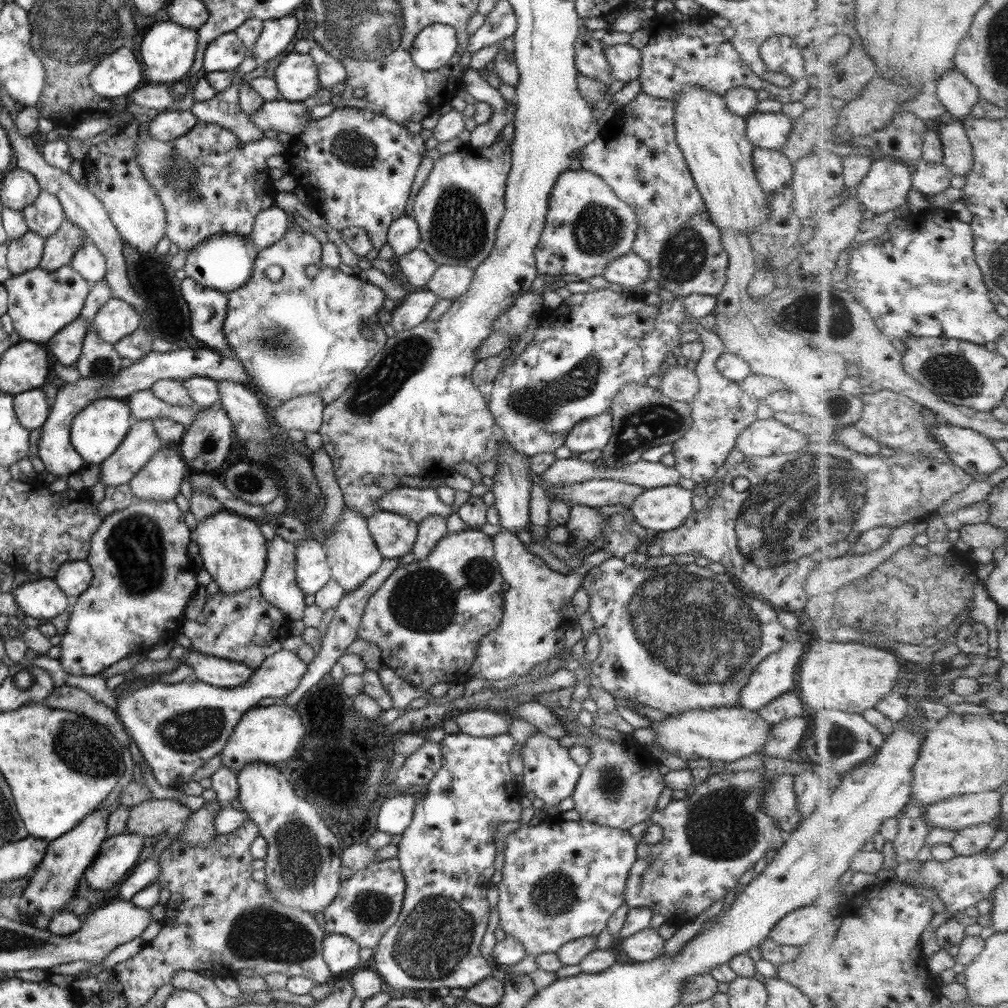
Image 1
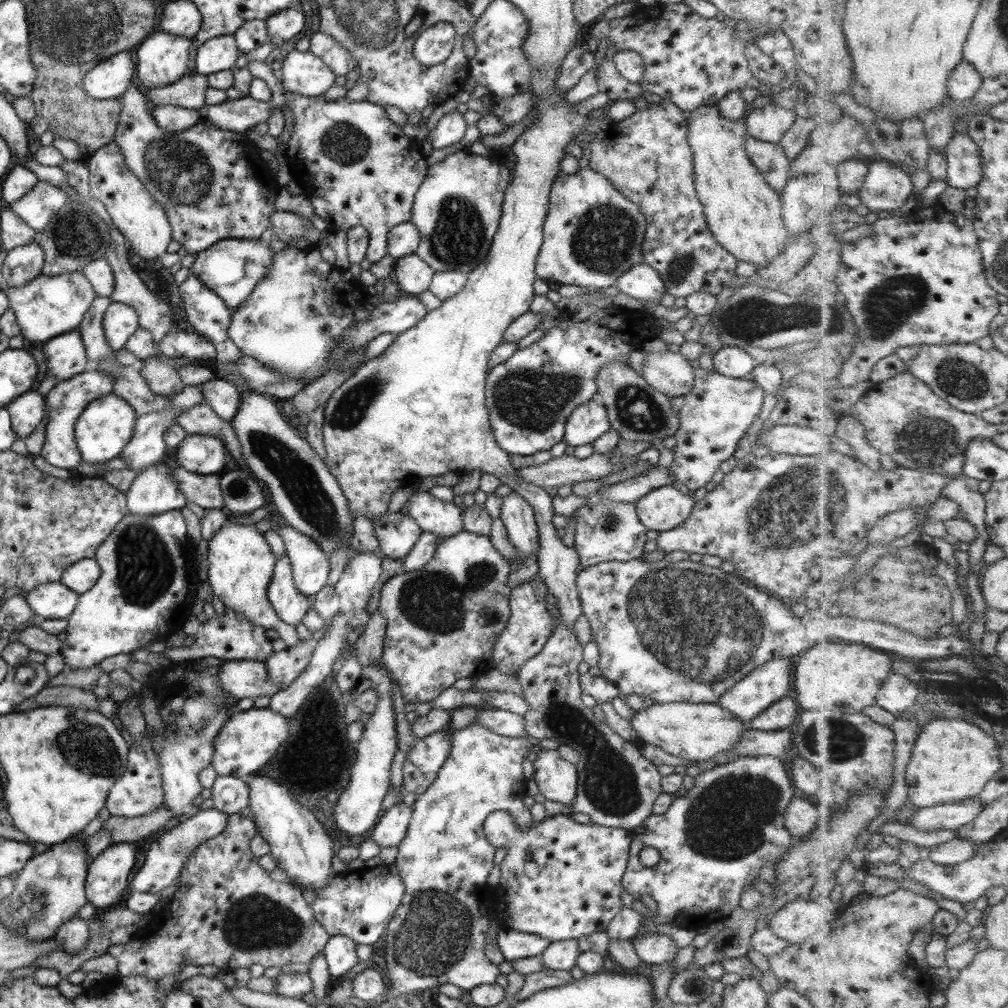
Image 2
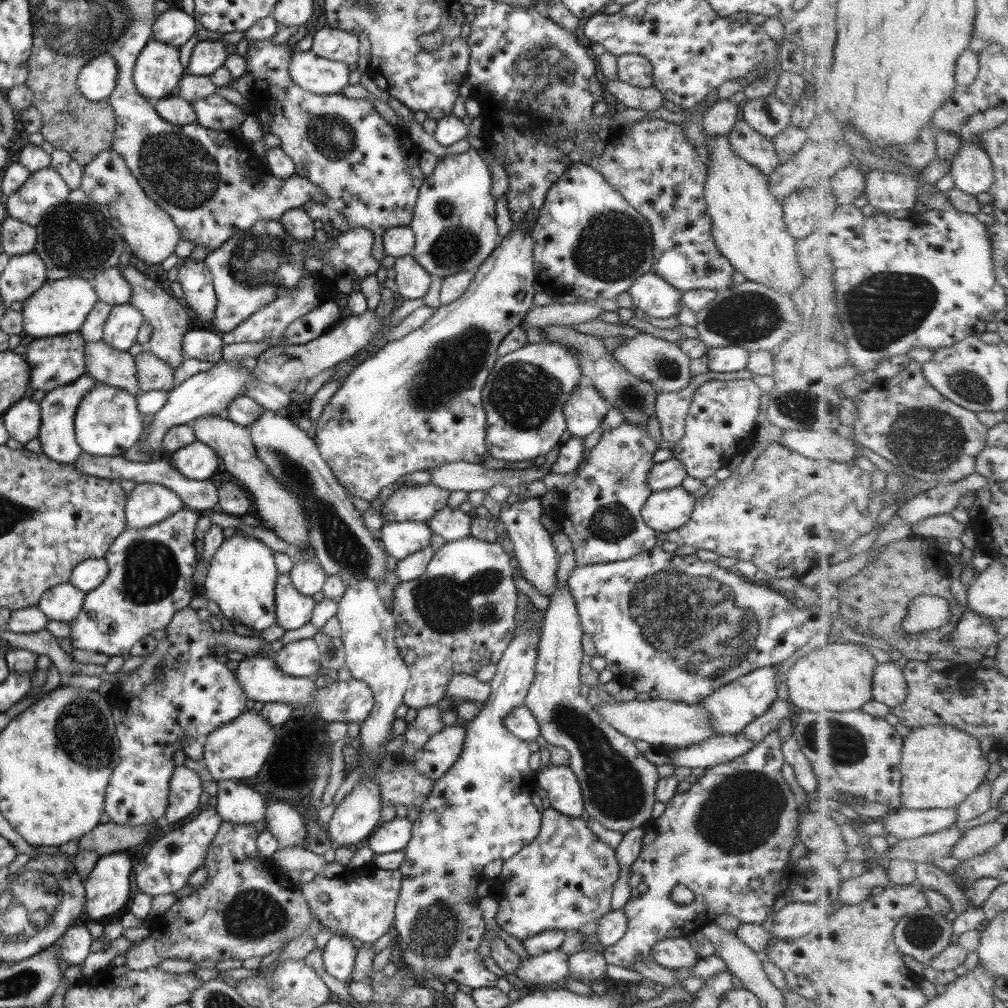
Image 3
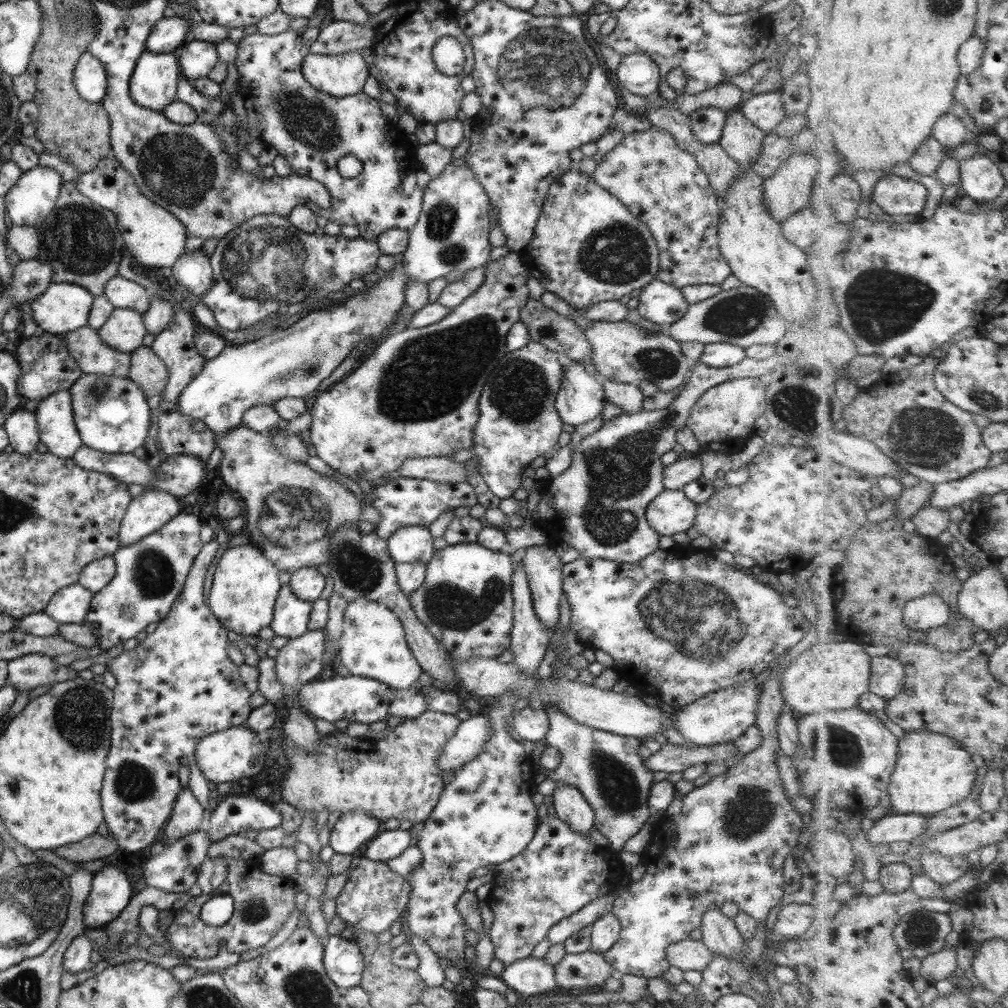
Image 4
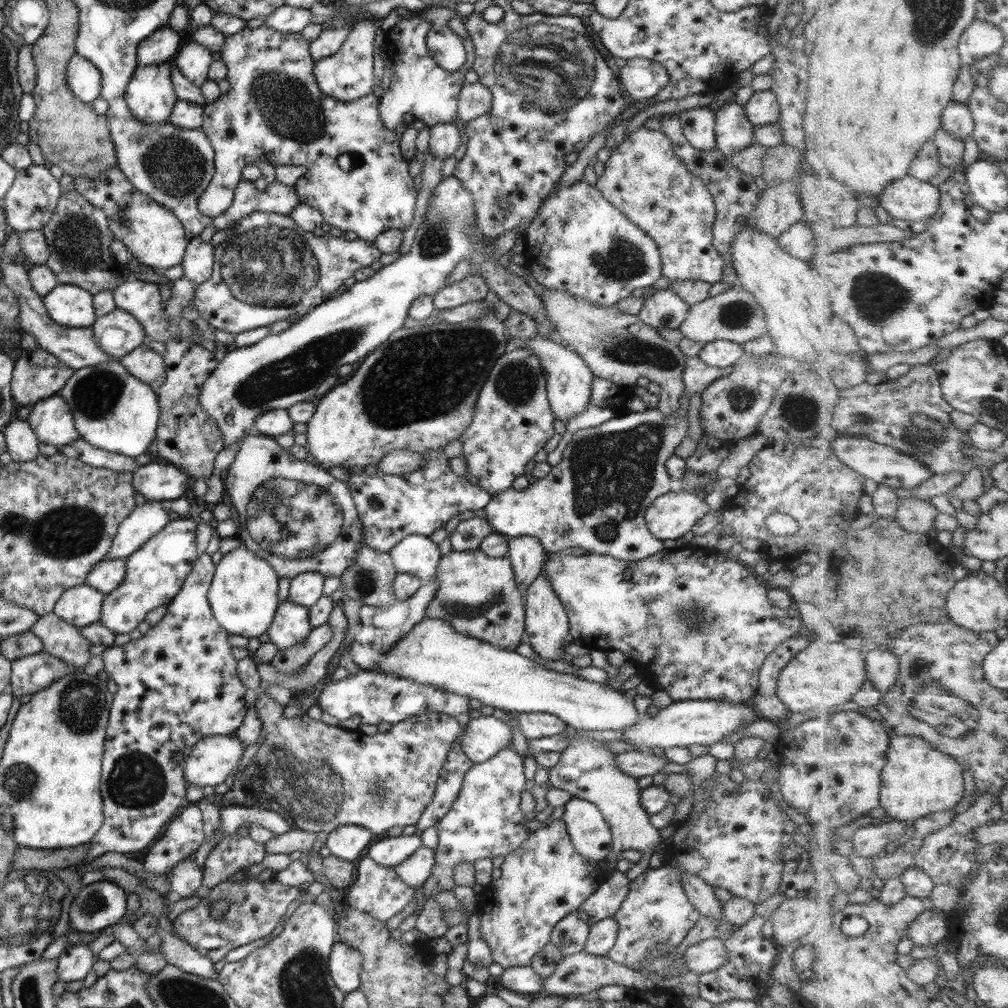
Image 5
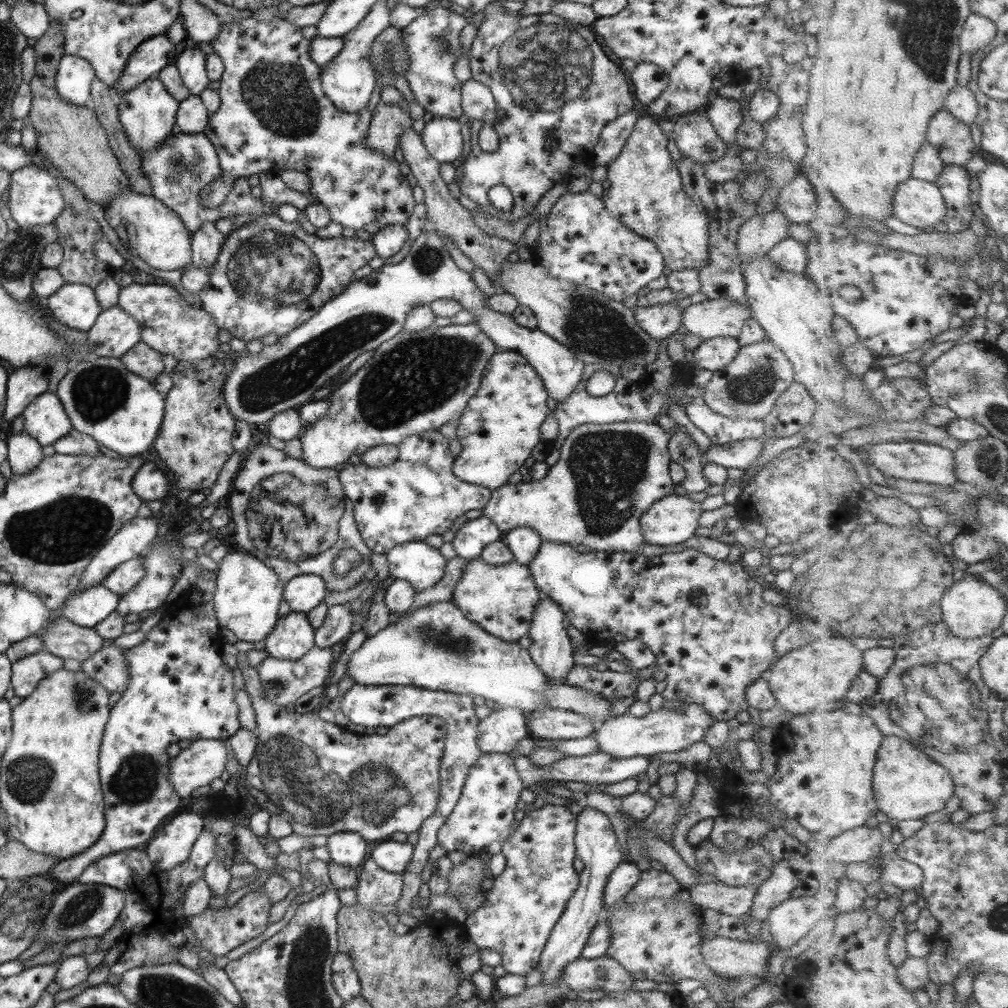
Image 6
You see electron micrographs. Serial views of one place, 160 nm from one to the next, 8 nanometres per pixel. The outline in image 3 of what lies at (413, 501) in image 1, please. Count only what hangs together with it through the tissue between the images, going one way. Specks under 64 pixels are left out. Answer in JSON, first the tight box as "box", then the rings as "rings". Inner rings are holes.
{"box":[425,506,472,541],"rings":[[[445,506],[434,512],[425,523],[433,534],[439,534],[445,541],[452,541],[469,535],[471,519],[472,514]]]}

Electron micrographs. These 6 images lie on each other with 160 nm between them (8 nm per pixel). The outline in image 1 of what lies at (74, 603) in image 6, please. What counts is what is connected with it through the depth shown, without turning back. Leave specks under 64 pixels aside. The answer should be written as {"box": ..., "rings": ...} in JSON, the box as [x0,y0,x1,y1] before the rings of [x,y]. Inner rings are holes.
{"box":[10,579,68,619],"rings":[[[51,579],[27,580],[10,591],[25,617],[52,619],[66,608],[68,598]]]}

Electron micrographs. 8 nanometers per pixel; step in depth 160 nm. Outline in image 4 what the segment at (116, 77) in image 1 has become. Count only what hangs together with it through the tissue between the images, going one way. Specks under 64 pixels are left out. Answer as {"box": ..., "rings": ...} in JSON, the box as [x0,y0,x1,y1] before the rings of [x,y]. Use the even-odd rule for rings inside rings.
{"box":[72,51,106,104],"rings":[[[85,51],[77,61],[72,81],[77,94],[87,102],[99,104],[105,96],[106,72],[100,60]]]}

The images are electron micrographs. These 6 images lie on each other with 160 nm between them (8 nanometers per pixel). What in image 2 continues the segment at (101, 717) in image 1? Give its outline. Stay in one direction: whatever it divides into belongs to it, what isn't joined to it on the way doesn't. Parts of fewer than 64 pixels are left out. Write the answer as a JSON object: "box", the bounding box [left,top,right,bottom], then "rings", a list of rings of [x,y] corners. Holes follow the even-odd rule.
{"box":[14,686,98,712],"rings":[[[73,686],[44,687],[35,696],[20,702],[14,712],[28,711],[34,708],[43,708],[47,705],[72,706],[73,708],[90,708],[98,711],[98,699],[89,691]]]}

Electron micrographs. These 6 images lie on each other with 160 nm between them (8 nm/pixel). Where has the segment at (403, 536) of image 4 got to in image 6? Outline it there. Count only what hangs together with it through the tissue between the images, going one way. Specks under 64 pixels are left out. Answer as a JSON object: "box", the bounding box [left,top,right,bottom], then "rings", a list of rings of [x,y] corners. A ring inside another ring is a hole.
{"box":[386,541,447,593],"rings":[[[423,541],[397,544],[386,553],[388,574],[394,579],[406,580],[418,593],[440,580],[447,560],[438,548]]]}

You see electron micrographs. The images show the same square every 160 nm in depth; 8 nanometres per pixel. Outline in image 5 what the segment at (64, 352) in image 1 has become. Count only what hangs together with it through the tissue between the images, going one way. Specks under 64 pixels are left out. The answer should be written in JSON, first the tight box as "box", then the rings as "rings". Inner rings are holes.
{"box":[10,347,74,407],"rings":[[[41,347],[34,350],[22,349],[14,361],[10,382],[10,393],[15,407],[32,406],[38,400],[57,395],[74,371]]]}

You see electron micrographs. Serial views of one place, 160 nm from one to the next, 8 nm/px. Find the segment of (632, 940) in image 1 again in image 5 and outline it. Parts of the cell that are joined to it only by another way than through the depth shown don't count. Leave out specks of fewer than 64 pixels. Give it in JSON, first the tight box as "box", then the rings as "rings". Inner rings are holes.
{"box":[682,938,727,973],"rings":[[[708,938],[697,944],[685,947],[682,962],[687,971],[698,973],[710,973],[717,970],[727,958],[724,943],[718,938]]]}

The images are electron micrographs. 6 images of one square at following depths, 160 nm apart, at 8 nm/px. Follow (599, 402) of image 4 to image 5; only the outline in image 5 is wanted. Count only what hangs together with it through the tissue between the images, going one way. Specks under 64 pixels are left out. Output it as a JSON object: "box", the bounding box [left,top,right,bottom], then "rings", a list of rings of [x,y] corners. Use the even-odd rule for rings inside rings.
{"box":[508,335,594,423],"rings":[[[539,335],[531,340],[518,340],[518,338],[512,338],[511,336],[508,337],[508,341],[513,342],[516,349],[528,348],[536,354],[546,376],[546,397],[548,405],[556,419],[565,423],[565,421],[587,408],[590,399],[591,383],[594,376],[578,354],[567,350],[563,344],[557,344],[549,338]]]}

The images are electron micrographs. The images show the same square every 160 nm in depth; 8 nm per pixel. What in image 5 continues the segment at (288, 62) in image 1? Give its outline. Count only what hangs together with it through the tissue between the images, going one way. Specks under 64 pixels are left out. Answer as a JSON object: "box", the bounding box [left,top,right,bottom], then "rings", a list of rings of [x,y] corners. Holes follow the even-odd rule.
{"box":[312,18,376,103],"rings":[[[374,18],[363,20],[352,25],[351,32],[343,41],[341,48],[332,55],[320,58],[313,63],[312,73],[319,90],[327,96],[342,103],[357,100],[371,93],[371,86],[376,83],[373,76],[373,37]]]}

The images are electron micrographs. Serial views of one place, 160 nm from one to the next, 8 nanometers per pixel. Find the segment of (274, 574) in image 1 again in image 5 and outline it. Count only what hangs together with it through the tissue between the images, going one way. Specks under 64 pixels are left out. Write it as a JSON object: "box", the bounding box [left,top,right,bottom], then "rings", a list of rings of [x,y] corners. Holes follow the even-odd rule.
{"box":[267,598,311,650],"rings":[[[288,598],[277,605],[271,625],[267,628],[269,643],[278,650],[301,643],[311,631],[308,608],[291,602]]]}

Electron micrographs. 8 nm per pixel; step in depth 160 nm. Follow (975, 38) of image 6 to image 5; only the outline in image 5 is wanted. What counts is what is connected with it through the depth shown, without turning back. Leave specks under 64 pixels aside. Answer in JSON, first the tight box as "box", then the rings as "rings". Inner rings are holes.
{"box":[958,19,1004,65],"rings":[[[976,19],[961,35],[958,51],[964,64],[974,65],[1003,48],[1004,32],[992,22]]]}

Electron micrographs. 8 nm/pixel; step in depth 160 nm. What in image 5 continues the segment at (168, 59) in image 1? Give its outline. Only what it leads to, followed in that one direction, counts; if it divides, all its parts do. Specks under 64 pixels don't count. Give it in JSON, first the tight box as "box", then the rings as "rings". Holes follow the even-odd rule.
{"box":[124,62,178,123],"rings":[[[172,62],[138,66],[124,90],[124,99],[135,120],[165,123],[178,101],[170,81]]]}

